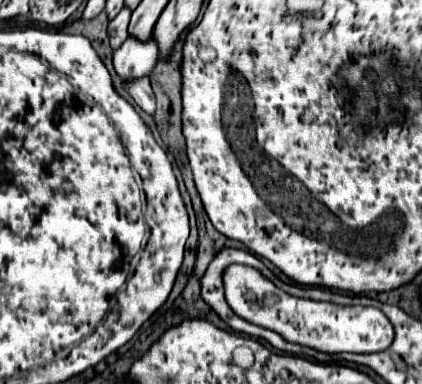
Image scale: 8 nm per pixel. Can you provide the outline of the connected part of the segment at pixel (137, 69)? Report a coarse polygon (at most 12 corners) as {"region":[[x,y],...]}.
{"region":[[129,37],[113,53],[123,83],[149,77],[157,43]]}

